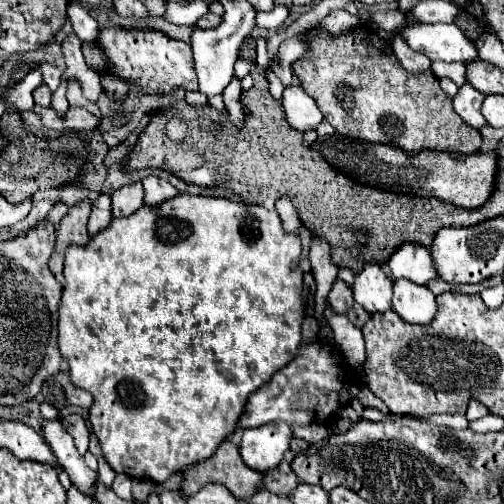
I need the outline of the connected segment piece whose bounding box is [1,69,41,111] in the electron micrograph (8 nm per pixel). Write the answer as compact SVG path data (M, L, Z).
M35 69L31 71L21 83L1 91L1 97L7 106L17 111L29 111L33 109L33 91L41 85L41 71Z

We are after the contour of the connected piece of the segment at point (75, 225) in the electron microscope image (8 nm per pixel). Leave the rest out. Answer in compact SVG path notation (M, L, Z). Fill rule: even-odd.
M83 199L79 203L75 203L73 207L69 207L67 215L61 219L61 225L57 229L57 243L55 243L55 251L49 259L49 269L53 271L53 275L63 283L63 257L65 257L65 249L69 245L85 245L89 241L89 233L87 233L87 219L91 213L91 201Z

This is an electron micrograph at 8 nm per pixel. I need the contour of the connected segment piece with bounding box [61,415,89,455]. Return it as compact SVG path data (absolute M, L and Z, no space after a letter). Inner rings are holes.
M65 415L65 417L61 419L61 423L63 423L65 431L75 439L77 451L79 451L81 455L85 455L85 453L87 453L87 447L89 447L89 431L87 431L87 427L85 427L83 417L79 417L79 415Z

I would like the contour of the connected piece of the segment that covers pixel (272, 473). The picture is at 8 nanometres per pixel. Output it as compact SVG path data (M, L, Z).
M283 459L281 465L277 465L275 469L269 469L263 475L263 487L277 493L277 495L283 495L283 497L289 497L289 493L297 485L299 485L299 481L297 481L295 473L289 467L289 459Z

